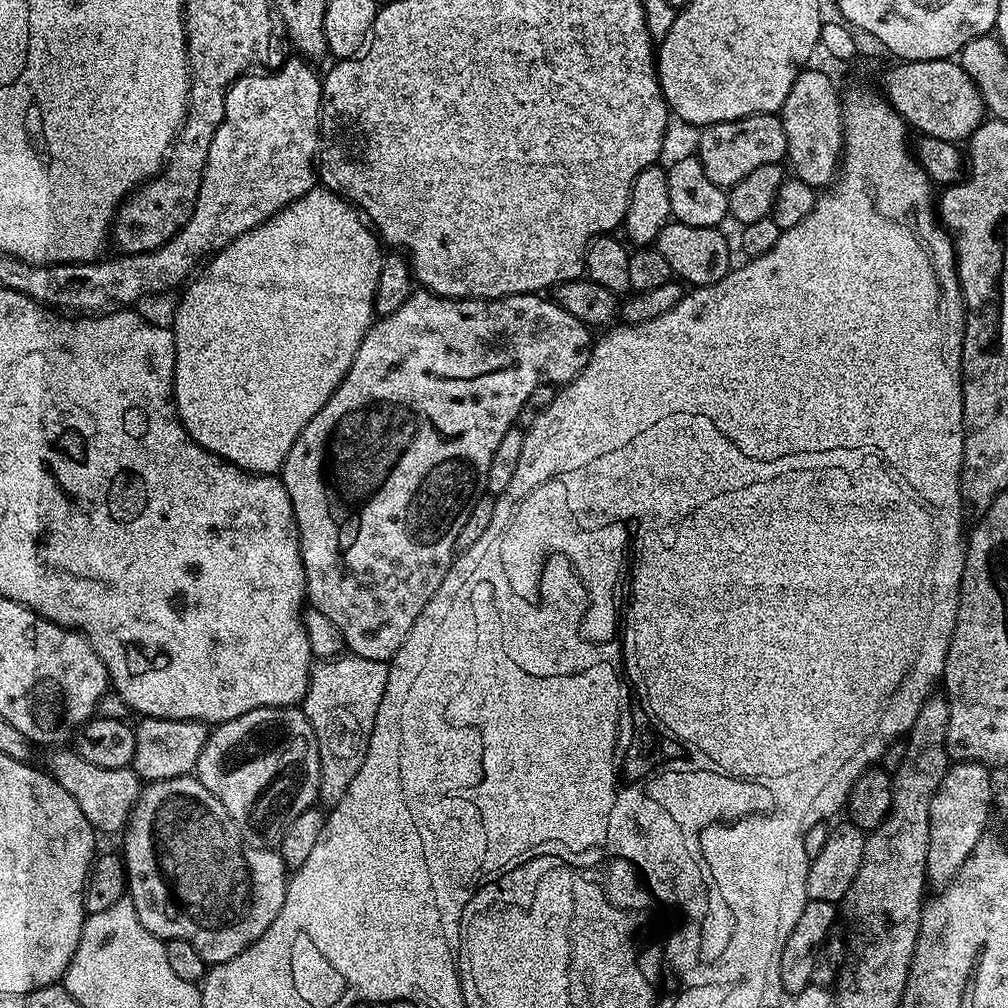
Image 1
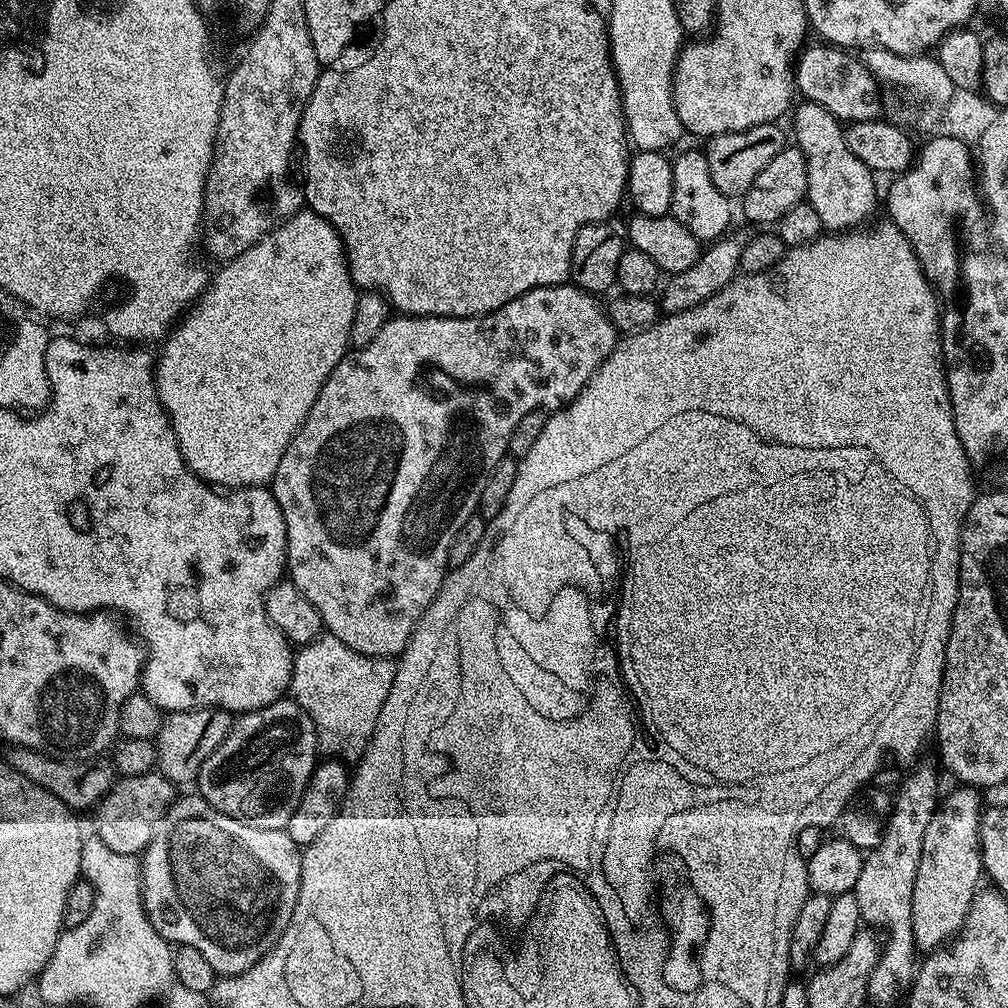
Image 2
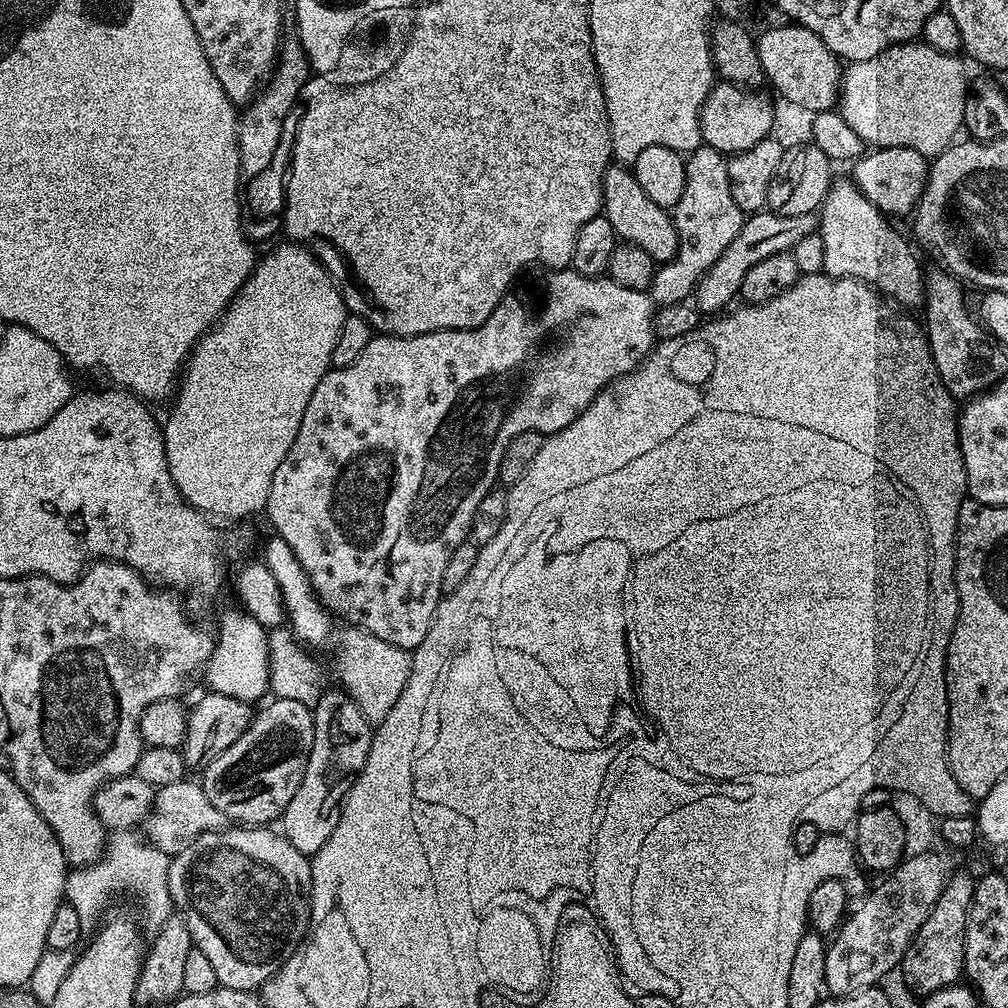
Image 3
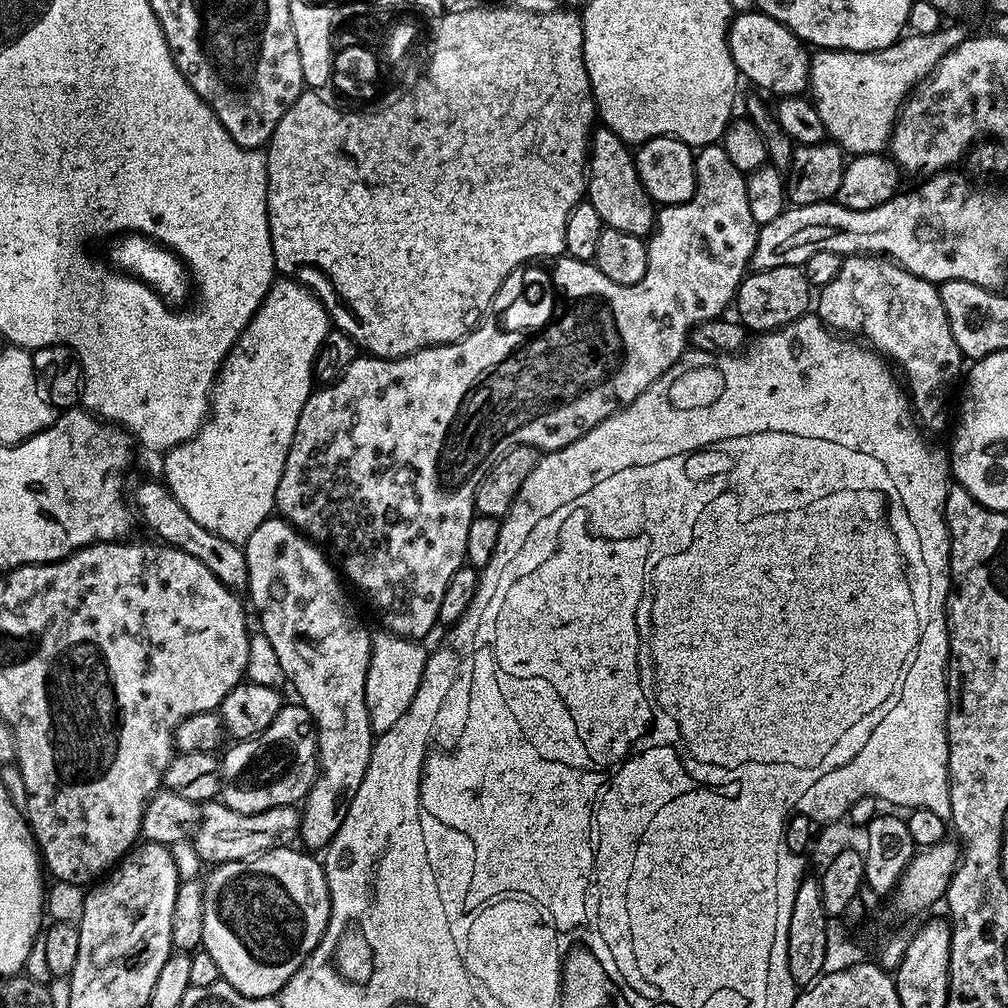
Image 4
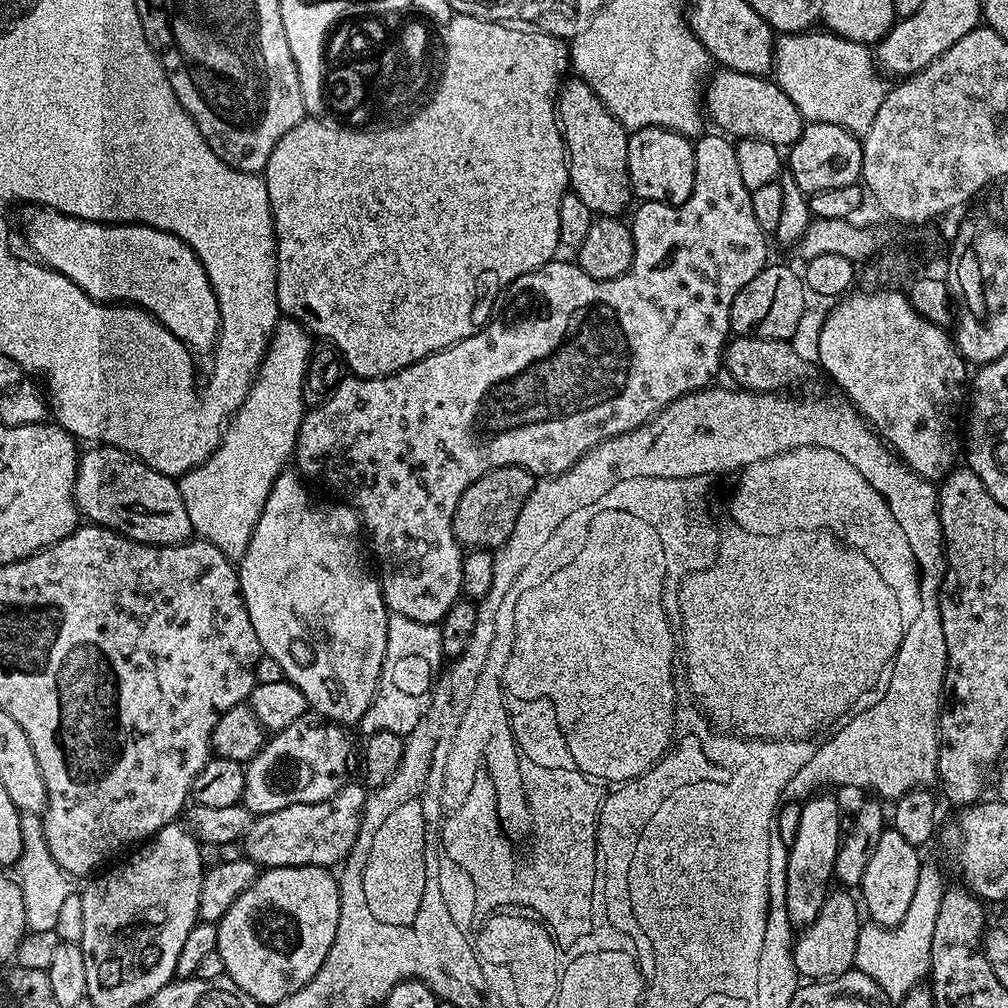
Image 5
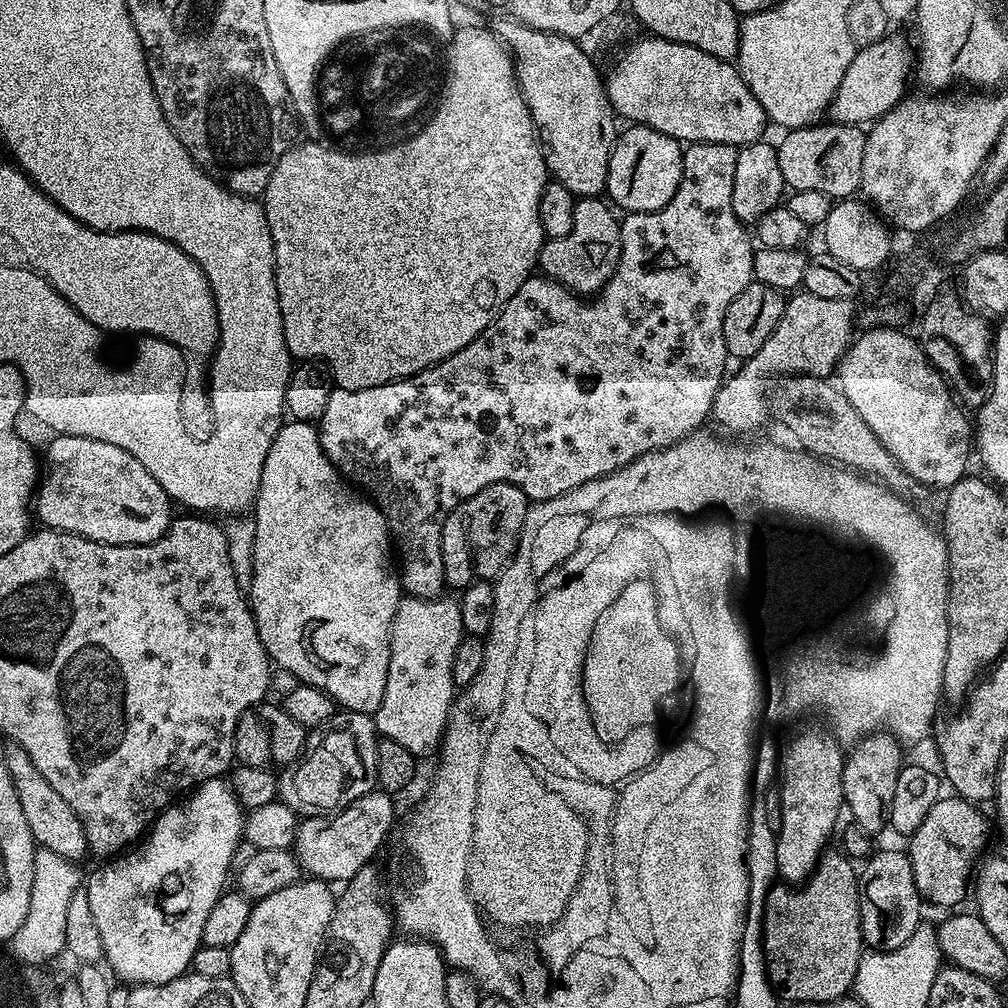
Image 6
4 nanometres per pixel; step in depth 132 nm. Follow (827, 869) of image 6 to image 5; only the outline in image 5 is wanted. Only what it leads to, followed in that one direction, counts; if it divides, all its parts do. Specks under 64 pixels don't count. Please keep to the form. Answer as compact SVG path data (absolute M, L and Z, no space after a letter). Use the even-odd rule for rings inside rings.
M848 890L829 891L826 902L822 902L822 910L818 910L818 918L814 918L814 922L807 925L795 937L792 957L796 971L801 977L808 976L804 978L812 982L827 980L834 976L841 976L843 972L849 971L855 965L862 912L858 907L857 897L855 900L852 895L853 893Z

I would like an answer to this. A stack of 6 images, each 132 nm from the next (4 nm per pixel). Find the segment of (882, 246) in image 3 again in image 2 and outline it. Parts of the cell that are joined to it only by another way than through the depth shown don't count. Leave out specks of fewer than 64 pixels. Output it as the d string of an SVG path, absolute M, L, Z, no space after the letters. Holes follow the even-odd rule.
M804 100L795 105L791 116L795 147L800 148L806 158L806 203L814 206L829 233L859 229L865 223L863 220L876 208L877 177L858 162L858 158L854 158L850 146L846 146L844 141L845 125L830 114L826 106Z

